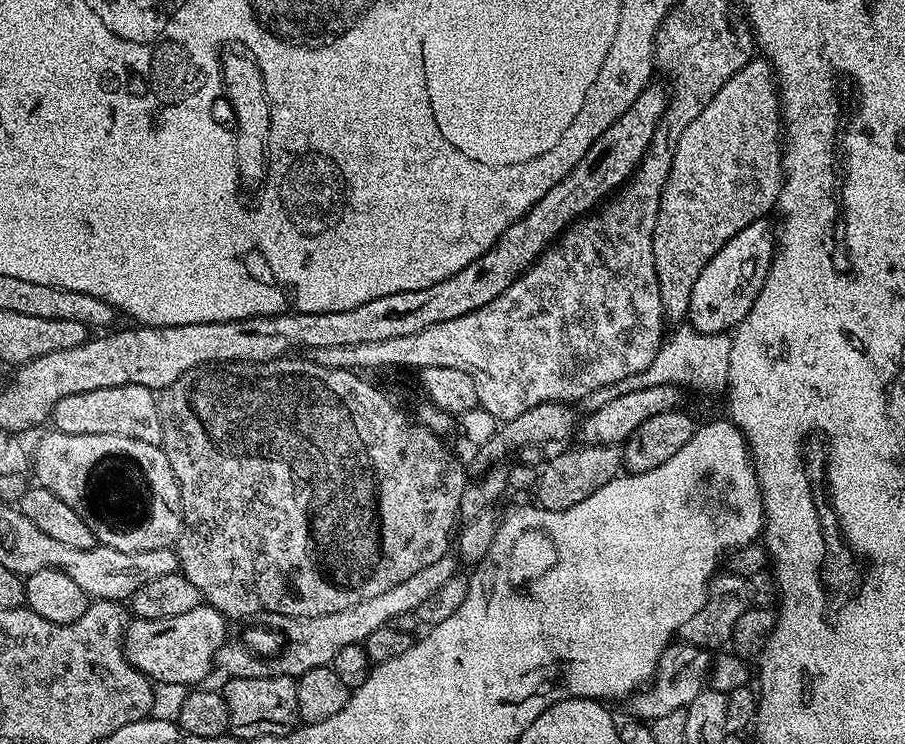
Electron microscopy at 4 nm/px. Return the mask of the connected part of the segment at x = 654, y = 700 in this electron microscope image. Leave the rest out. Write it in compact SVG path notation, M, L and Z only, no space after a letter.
M682 638L669 644L662 658L658 658L656 672L646 687L630 697L632 712L636 715L633 717L640 722L651 722L662 718L662 714L670 714L670 710L688 708L709 683L713 663L714 656L709 649L687 644Z

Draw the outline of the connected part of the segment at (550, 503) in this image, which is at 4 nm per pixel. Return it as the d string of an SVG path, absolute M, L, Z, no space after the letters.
M577 443L577 448L568 448L549 459L539 469L534 496L535 503L546 510L561 512L570 506L578 506L582 498L590 498L594 490L606 486L622 472L622 452L615 444Z

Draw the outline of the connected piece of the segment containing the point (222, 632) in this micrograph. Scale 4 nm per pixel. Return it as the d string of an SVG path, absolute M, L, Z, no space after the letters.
M199 604L186 614L174 618L133 619L122 641L124 657L144 676L156 684L174 682L200 686L217 667L216 656L229 639L229 621L209 604Z

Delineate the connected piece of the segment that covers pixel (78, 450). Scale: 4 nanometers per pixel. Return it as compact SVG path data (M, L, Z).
M49 430L37 442L30 468L33 473L36 471L35 483L50 490L50 494L58 494L58 498L94 530L97 541L105 548L123 552L162 550L173 547L180 539L180 529L184 527L180 487L159 444L138 442L138 438L126 438L107 430L85 430L82 434Z

